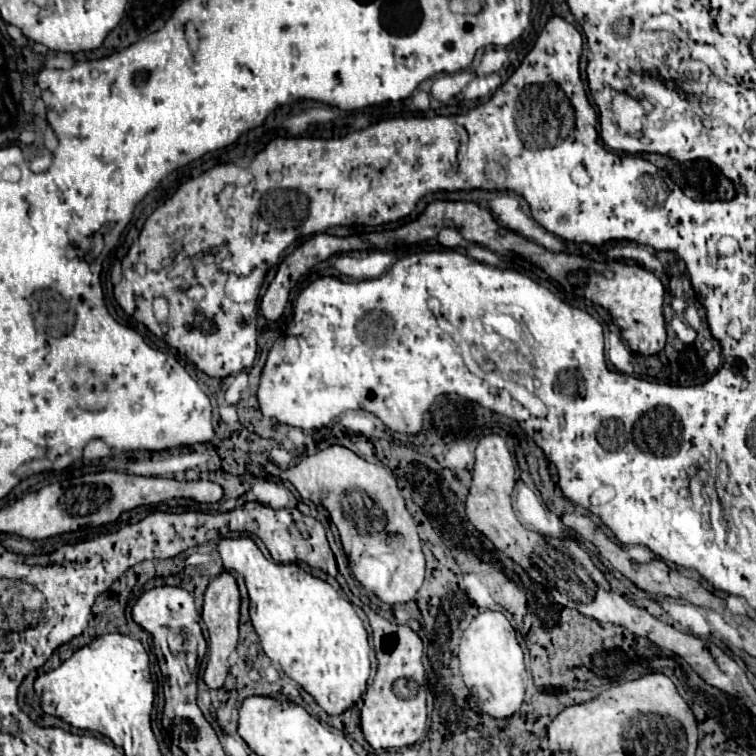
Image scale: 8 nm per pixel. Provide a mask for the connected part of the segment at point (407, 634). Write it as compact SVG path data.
M374 613L374 621L370 621L370 627L372 627L372 639L378 659L378 671L374 683L368 687L364 697L366 709L362 709L362 723L360 723L362 733L374 749L392 749L392 747L398 749L398 747L414 745L426 729L426 689L424 689L426 681L422 667L422 641L408 625L392 625L376 613Z

